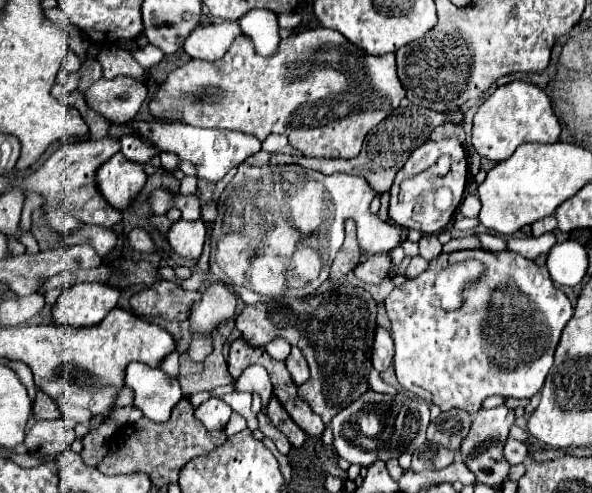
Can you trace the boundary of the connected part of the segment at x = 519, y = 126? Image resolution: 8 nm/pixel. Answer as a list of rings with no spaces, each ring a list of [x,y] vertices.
[[[512,81],[498,87],[476,111],[472,127],[472,147],[490,161],[506,161],[522,143],[556,143],[560,137],[560,121],[552,111],[548,95],[526,81]]]

